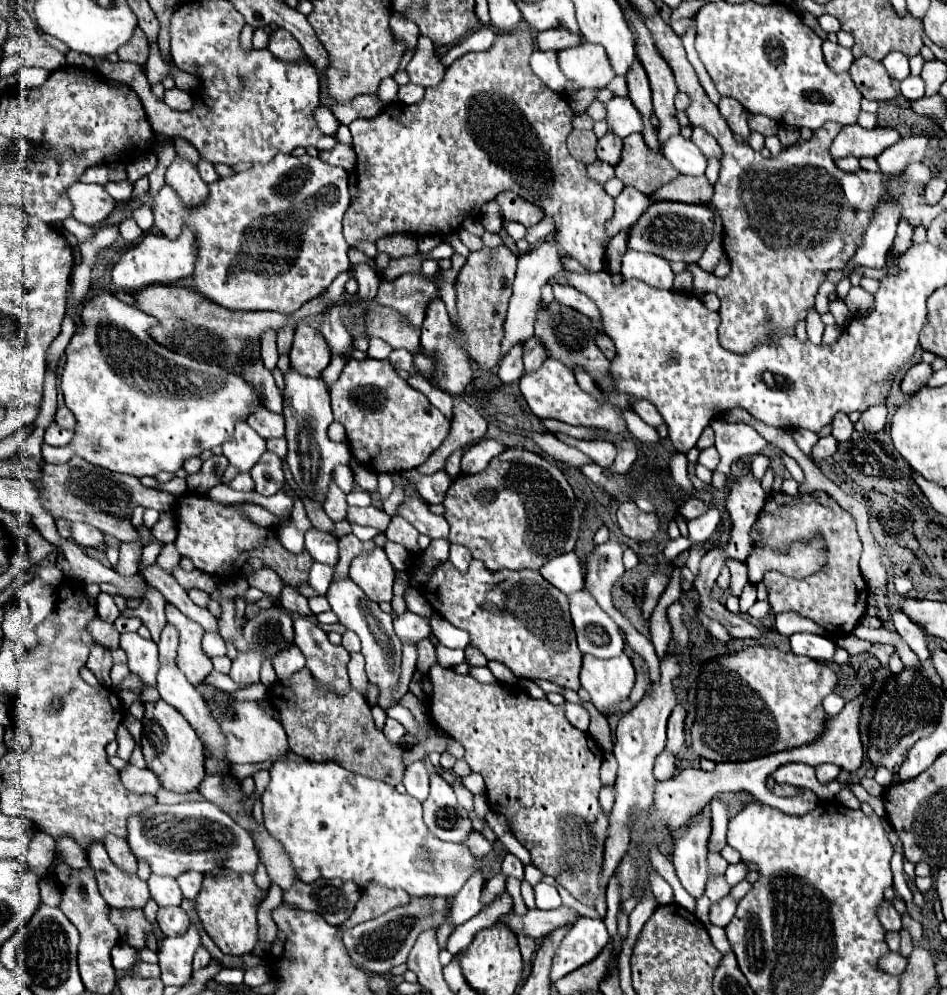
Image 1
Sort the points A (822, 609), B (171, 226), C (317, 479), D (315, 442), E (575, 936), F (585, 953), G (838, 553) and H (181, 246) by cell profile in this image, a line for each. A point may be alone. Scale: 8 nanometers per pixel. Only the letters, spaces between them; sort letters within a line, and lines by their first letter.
A G
B
C D
E F
H

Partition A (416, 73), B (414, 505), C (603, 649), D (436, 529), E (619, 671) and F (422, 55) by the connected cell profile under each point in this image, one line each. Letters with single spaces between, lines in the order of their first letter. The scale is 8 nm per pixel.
A F
B D
C
E

